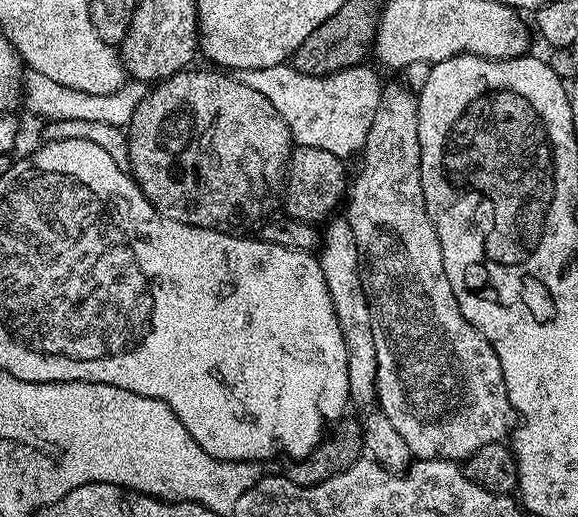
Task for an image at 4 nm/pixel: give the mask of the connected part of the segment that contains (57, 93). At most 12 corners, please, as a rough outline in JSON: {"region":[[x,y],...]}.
{"region":[[30,71],[23,104],[45,120],[124,129],[146,81],[89,94]]}

